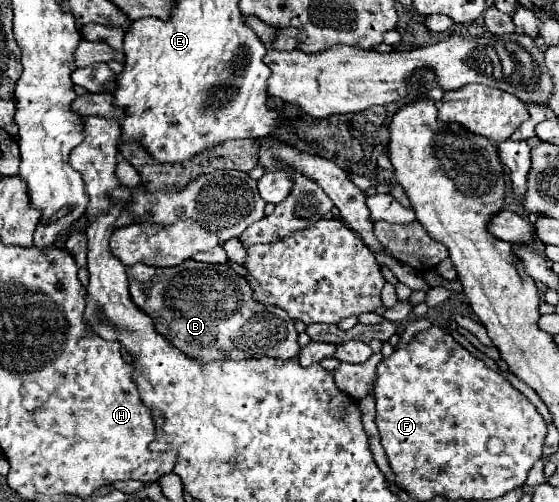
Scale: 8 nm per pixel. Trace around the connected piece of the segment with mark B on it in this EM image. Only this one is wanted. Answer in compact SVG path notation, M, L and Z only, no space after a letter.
M187 259L175 267L149 267L137 263L127 267L129 289L135 305L151 313L155 329L189 357L201 361L275 357L291 359L301 347L293 319L275 305L255 301L247 279L227 263L201 263Z

